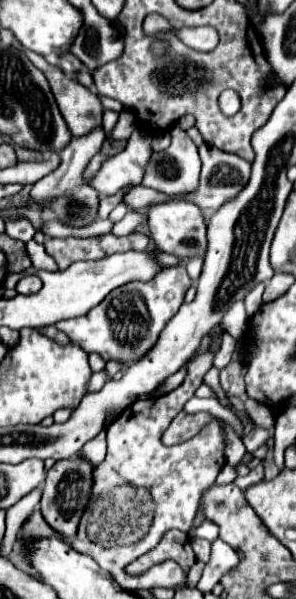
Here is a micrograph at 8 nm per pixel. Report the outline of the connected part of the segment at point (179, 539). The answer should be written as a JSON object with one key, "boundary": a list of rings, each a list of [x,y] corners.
{"boundary":[[[179,529],[167,531],[155,549],[151,549],[151,551],[145,553],[145,555],[141,555],[139,559],[135,559],[135,561],[127,567],[127,573],[131,573],[131,575],[143,573],[143,571],[147,571],[151,565],[157,565],[157,563],[167,561],[167,559],[177,561],[185,571],[191,569],[191,565],[193,565],[197,559],[195,559],[195,553],[193,553],[193,549],[191,549],[191,539],[189,539],[187,533],[183,533],[183,531],[179,531]]]}

